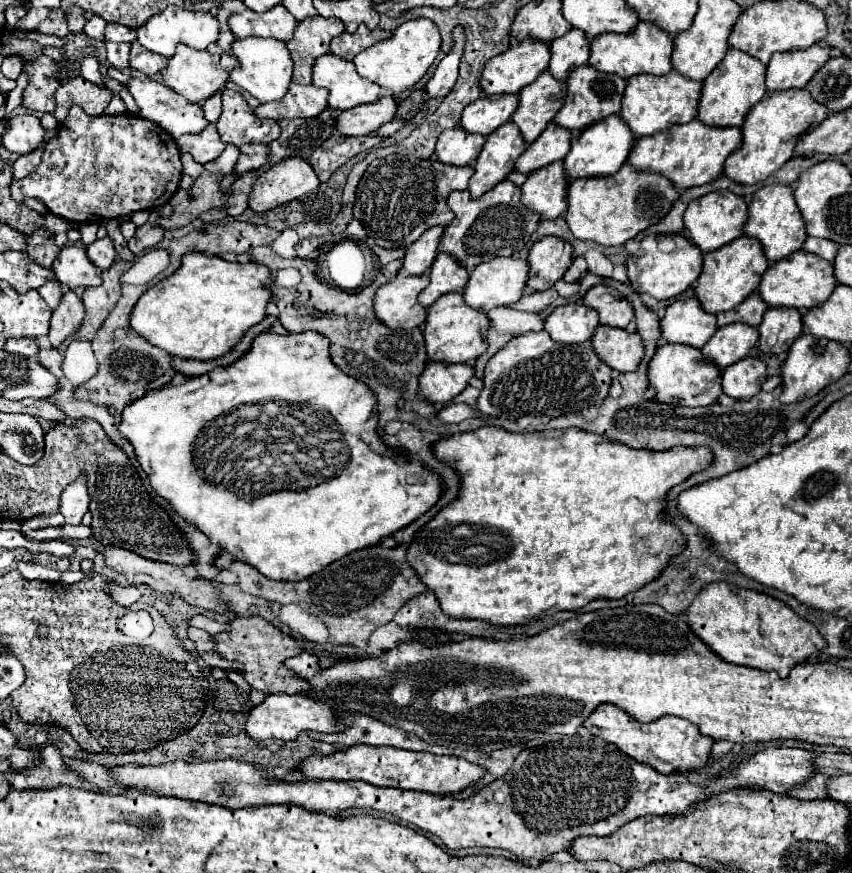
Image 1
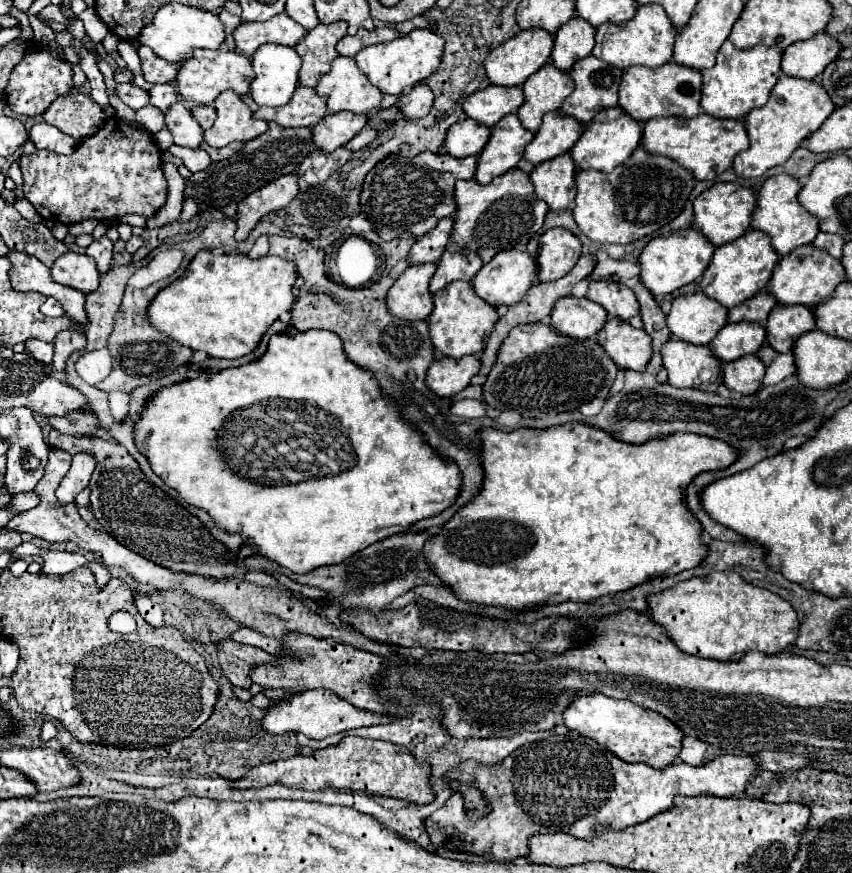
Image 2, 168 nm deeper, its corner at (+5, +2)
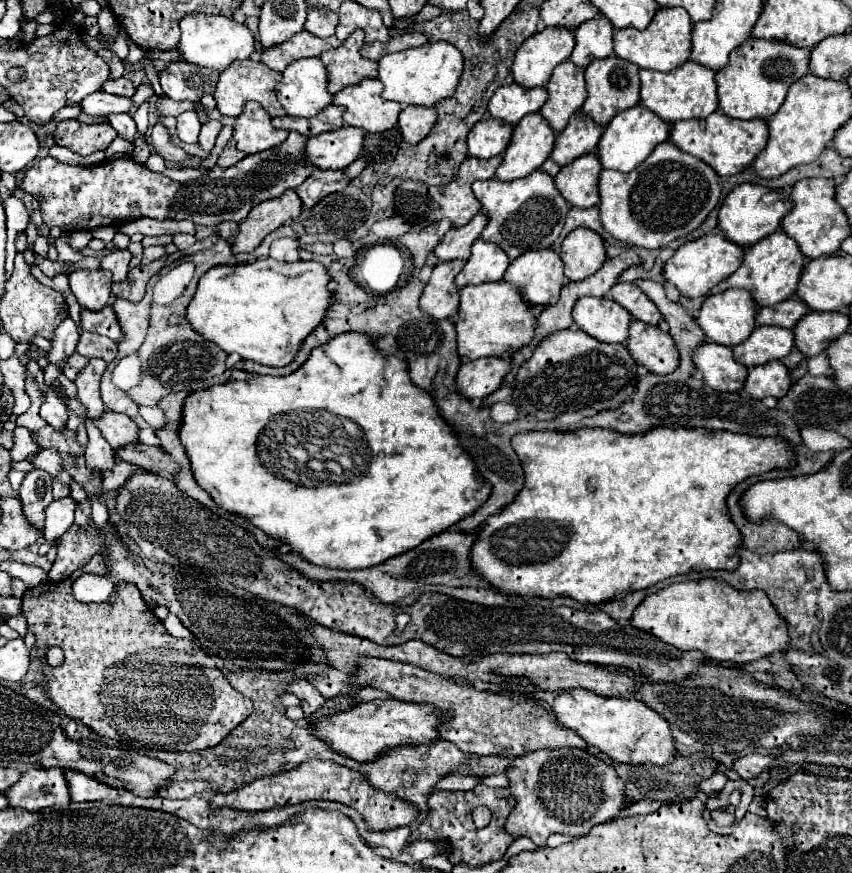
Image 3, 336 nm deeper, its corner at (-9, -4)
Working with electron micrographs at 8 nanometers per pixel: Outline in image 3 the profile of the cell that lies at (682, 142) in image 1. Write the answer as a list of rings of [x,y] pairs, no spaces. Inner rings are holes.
[[[714,112],[708,118],[680,120],[672,124],[670,142],[676,144],[682,152],[702,158],[718,172],[718,176],[724,178],[742,172],[756,160],[758,152],[762,152],[762,148],[768,142],[768,126],[760,118],[740,120],[740,118],[728,118],[722,112]]]

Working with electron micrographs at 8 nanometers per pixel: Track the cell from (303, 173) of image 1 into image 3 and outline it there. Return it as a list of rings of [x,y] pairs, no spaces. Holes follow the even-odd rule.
[[[286,190],[280,198],[254,206],[250,216],[238,224],[238,234],[232,240],[232,254],[254,252],[272,230],[298,218],[300,212],[302,202],[294,190]]]

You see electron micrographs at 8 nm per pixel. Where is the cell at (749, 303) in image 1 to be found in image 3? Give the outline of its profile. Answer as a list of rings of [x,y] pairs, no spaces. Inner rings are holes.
[[[788,298],[776,306],[760,308],[756,324],[770,324],[782,328],[794,328],[796,322],[808,314],[808,306],[800,298]]]

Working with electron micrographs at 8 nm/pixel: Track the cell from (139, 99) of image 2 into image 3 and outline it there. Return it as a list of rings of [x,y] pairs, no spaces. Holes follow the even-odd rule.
[[[94,92],[90,96],[86,96],[86,100],[80,102],[80,108],[84,114],[88,116],[110,116],[110,114],[120,114],[120,112],[128,112],[132,106],[130,98],[122,98],[122,96],[114,96],[108,92]]]

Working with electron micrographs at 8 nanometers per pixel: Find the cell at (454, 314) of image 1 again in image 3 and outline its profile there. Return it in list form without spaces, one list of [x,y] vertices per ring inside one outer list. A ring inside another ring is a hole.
[[[500,280],[490,284],[464,286],[460,290],[460,310],[454,318],[454,324],[458,332],[458,352],[464,360],[486,356],[512,360],[512,354],[534,338],[536,316],[532,306],[522,298],[518,286]]]

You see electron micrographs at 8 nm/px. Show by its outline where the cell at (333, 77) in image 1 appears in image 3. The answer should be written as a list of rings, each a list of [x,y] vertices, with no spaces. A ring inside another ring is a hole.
[[[362,80],[358,86],[348,86],[346,90],[334,94],[334,104],[344,108],[344,124],[346,126],[356,126],[370,134],[386,132],[386,130],[394,128],[398,114],[402,110],[398,102],[388,102],[382,98],[382,82],[380,80]]]

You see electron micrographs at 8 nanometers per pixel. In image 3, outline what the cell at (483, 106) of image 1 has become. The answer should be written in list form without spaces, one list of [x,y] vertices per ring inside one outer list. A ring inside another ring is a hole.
[[[510,84],[494,92],[488,110],[494,118],[518,124],[526,114],[538,112],[546,100],[548,100],[546,88],[524,90],[520,84]]]

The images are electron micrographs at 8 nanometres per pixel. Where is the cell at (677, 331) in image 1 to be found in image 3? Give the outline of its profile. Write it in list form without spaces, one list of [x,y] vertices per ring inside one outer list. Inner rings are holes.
[[[732,288],[732,290],[724,290],[708,296],[700,308],[696,322],[700,324],[700,328],[704,330],[710,342],[718,342],[732,348],[742,344],[750,336],[750,332],[756,328],[756,314],[758,314],[758,304],[754,302],[752,294],[748,290]]]

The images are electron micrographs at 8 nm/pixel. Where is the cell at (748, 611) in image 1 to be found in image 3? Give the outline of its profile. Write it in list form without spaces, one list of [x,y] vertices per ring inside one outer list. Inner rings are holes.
[[[702,578],[702,580],[690,580],[690,582],[678,582],[670,584],[654,594],[648,594],[632,612],[630,624],[638,630],[646,630],[652,636],[658,636],[662,642],[682,648],[682,650],[700,650],[708,654],[712,660],[728,662],[728,664],[748,664],[758,658],[770,656],[772,652],[782,652],[790,640],[784,620],[778,616],[770,600],[760,590],[740,592],[730,588],[730,584],[714,580],[714,578]]]

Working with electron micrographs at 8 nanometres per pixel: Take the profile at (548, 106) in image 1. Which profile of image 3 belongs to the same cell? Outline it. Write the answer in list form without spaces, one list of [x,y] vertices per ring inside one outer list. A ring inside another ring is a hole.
[[[570,60],[558,64],[546,84],[548,100],[540,108],[540,114],[550,122],[556,132],[562,132],[570,116],[582,108],[588,92],[584,82],[584,70],[574,66]]]

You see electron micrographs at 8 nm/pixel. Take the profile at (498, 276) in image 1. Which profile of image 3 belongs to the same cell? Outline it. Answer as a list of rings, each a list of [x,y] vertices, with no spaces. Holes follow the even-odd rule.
[[[552,248],[518,256],[504,274],[504,280],[520,286],[524,300],[532,306],[556,304],[564,278],[562,258]]]

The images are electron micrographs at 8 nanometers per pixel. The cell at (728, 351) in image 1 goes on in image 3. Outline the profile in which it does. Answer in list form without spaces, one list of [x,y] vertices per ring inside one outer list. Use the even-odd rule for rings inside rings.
[[[758,326],[750,338],[734,346],[734,358],[748,368],[780,360],[790,354],[794,346],[794,332],[780,326]]]

